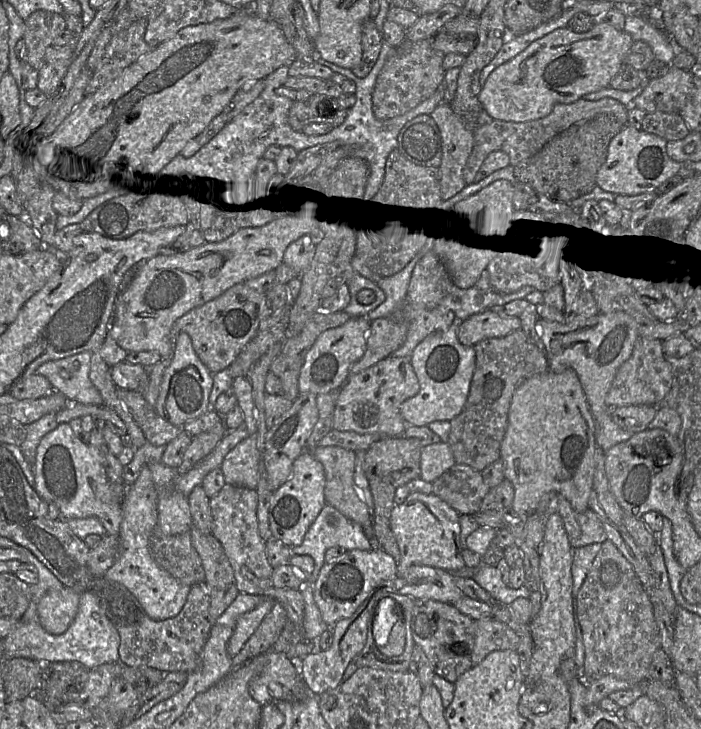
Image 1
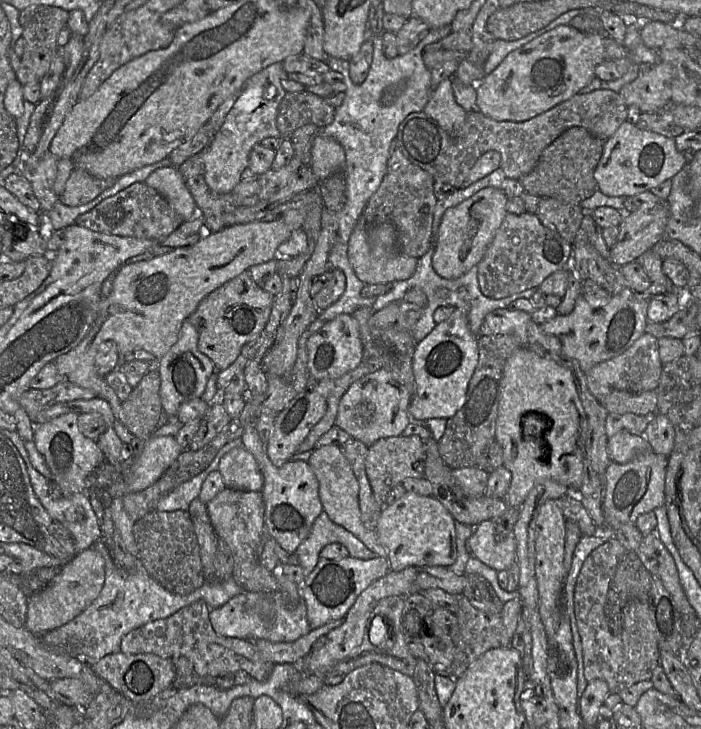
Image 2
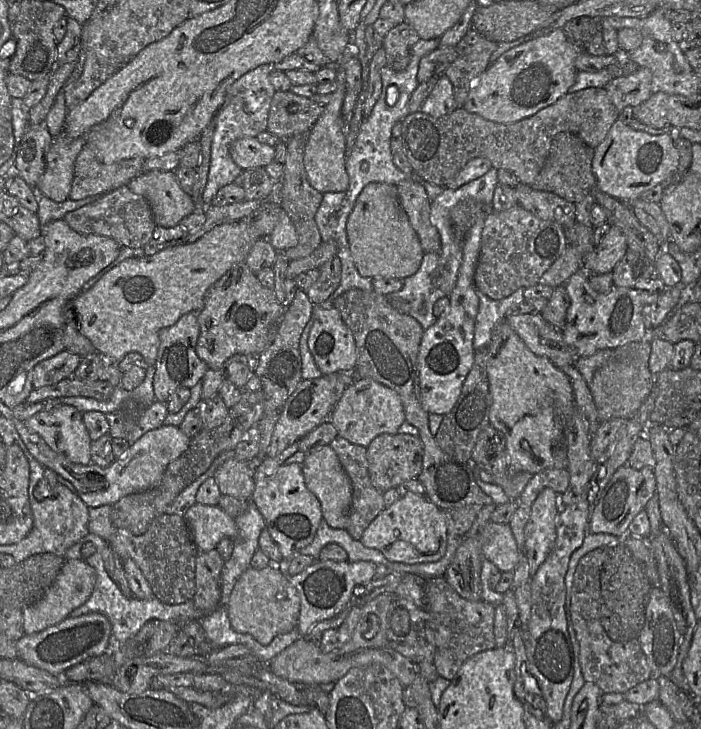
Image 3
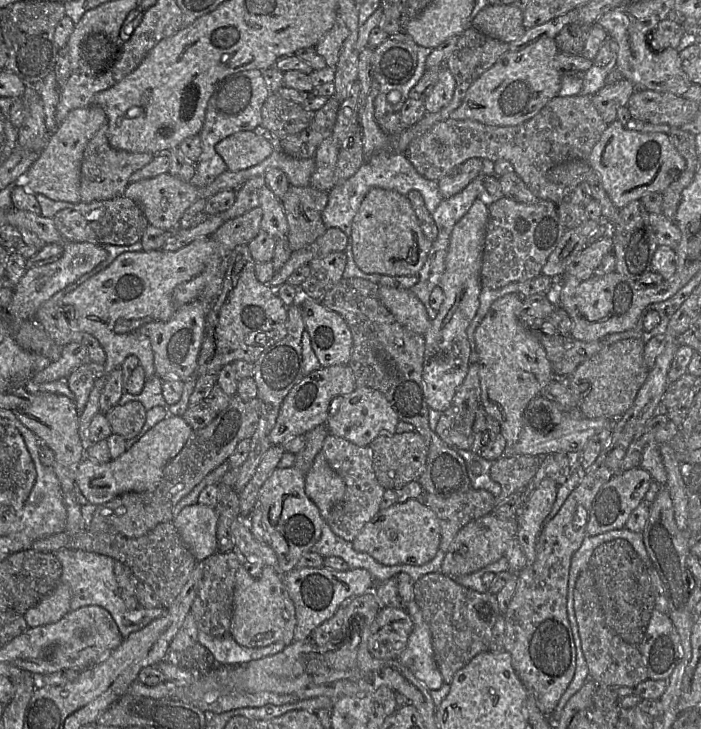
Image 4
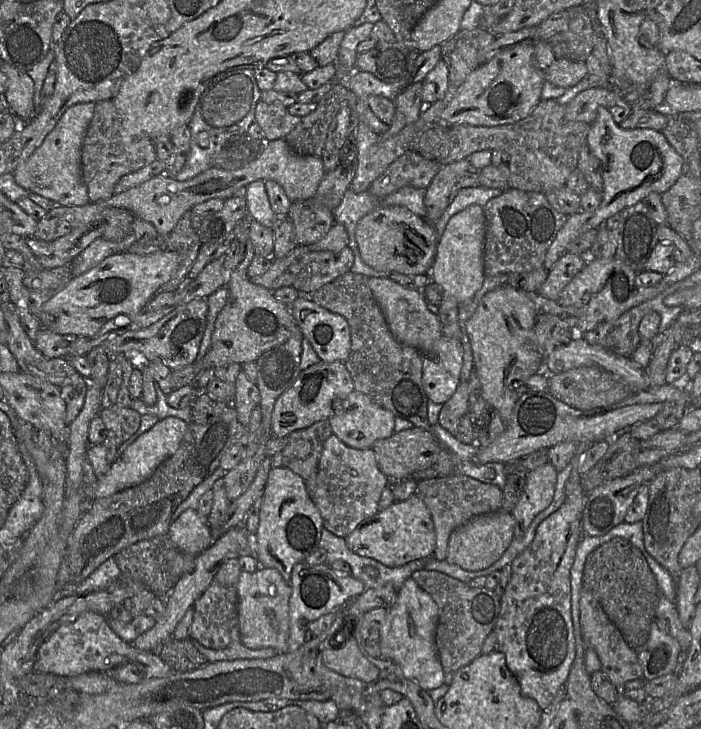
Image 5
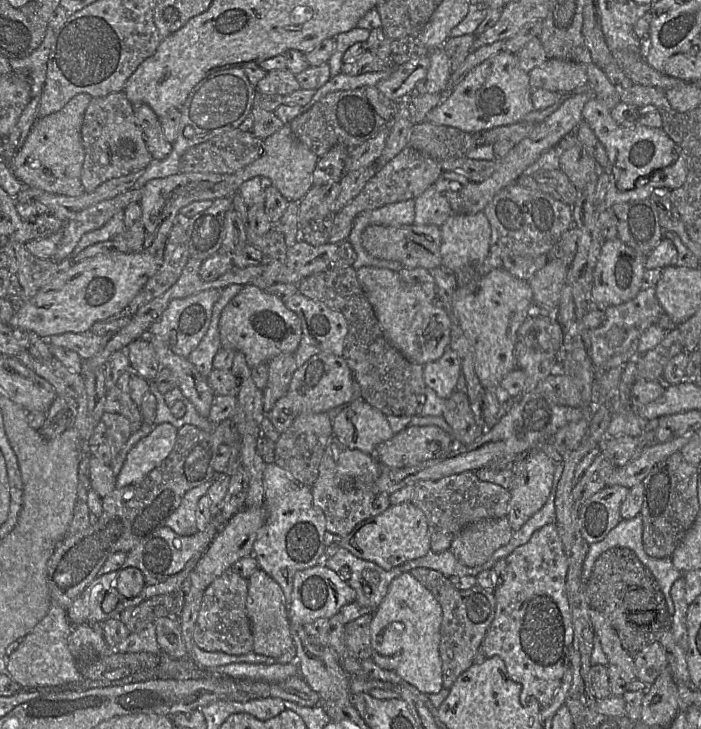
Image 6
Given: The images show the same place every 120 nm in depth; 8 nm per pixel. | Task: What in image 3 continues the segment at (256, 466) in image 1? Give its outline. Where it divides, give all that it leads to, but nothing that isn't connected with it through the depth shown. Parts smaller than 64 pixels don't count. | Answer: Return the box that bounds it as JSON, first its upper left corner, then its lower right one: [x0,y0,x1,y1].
[214,458,255,499]

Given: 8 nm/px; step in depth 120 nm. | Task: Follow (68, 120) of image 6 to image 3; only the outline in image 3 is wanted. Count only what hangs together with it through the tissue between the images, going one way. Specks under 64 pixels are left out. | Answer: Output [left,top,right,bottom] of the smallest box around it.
[35,131,85,202]

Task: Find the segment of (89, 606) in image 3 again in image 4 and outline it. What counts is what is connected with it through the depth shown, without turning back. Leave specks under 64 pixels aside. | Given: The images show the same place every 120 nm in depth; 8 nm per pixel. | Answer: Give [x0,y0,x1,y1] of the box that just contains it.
[55,548,167,639]

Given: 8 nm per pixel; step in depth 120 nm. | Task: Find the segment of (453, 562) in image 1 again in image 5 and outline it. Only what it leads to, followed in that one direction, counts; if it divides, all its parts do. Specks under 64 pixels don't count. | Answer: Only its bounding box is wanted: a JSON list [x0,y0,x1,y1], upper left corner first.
[345,495,436,568]

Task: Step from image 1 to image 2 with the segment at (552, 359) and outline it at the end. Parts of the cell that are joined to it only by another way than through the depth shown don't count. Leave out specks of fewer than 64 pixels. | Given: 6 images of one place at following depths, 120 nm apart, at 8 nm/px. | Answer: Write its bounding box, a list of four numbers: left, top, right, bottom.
[541,289,651,464]

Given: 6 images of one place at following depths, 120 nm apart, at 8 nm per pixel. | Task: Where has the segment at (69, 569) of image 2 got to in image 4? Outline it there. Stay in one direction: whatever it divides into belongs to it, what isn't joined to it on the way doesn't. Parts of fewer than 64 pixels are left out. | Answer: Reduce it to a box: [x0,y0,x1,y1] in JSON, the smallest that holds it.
[24,582,71,628]

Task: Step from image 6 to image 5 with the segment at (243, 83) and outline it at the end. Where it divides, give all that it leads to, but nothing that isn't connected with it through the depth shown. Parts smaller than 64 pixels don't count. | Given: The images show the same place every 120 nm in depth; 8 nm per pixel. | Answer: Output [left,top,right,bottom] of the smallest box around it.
[170,69,261,181]

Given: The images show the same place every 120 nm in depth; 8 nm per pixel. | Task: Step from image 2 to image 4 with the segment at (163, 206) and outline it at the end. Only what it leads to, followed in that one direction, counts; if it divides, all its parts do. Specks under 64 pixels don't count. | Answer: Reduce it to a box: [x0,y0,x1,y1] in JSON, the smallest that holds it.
[53,196,149,246]

